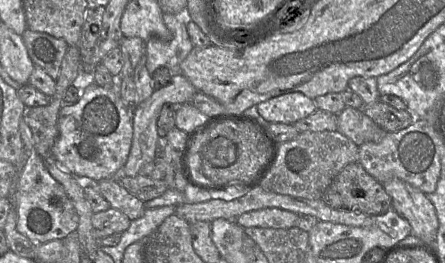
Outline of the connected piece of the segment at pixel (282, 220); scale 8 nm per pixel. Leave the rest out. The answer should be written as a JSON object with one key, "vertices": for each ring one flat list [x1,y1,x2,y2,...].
{"vertices":[[267,208,244,213,236,219,236,223,244,229,249,227,289,229,296,227,298,216,279,208]]}

